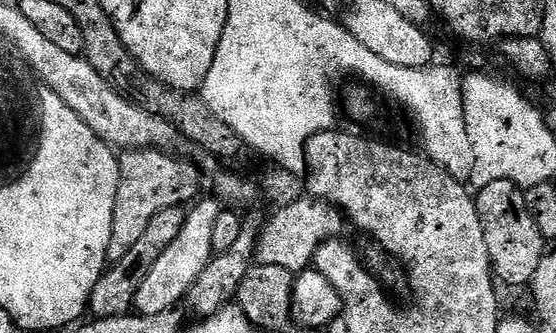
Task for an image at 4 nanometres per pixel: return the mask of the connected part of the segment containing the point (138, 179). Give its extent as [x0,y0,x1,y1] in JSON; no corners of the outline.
[108,148,200,262]

